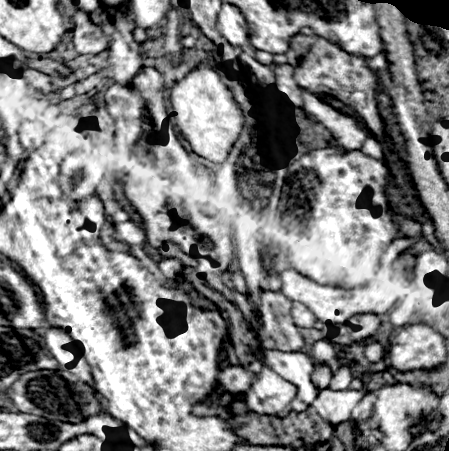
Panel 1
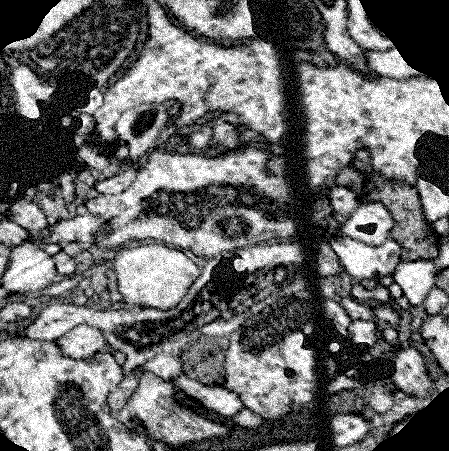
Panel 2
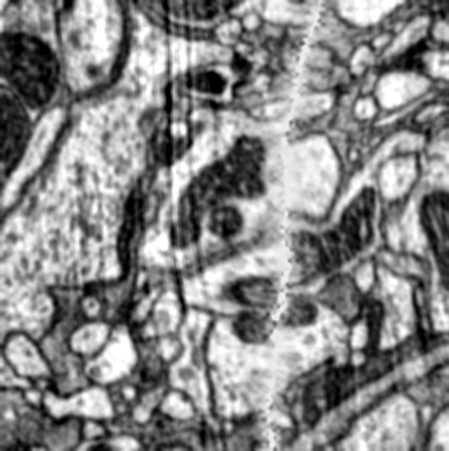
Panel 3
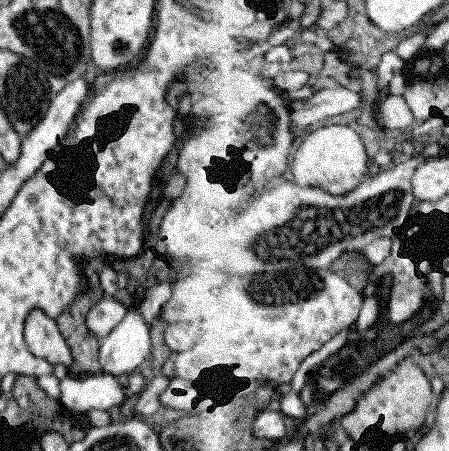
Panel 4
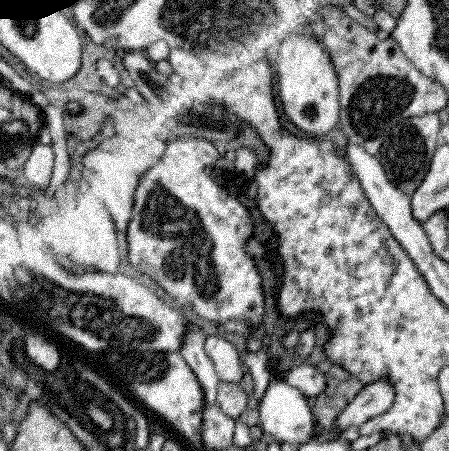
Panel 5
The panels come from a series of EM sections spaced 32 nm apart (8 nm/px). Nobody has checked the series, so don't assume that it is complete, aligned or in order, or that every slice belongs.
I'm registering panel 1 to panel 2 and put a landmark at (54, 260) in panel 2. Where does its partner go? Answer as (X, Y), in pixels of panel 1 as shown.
(145, 27)

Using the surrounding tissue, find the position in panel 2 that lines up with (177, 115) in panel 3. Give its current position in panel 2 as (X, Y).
(193, 123)

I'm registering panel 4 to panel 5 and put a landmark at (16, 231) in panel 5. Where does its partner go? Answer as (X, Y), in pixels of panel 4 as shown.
(413, 170)

